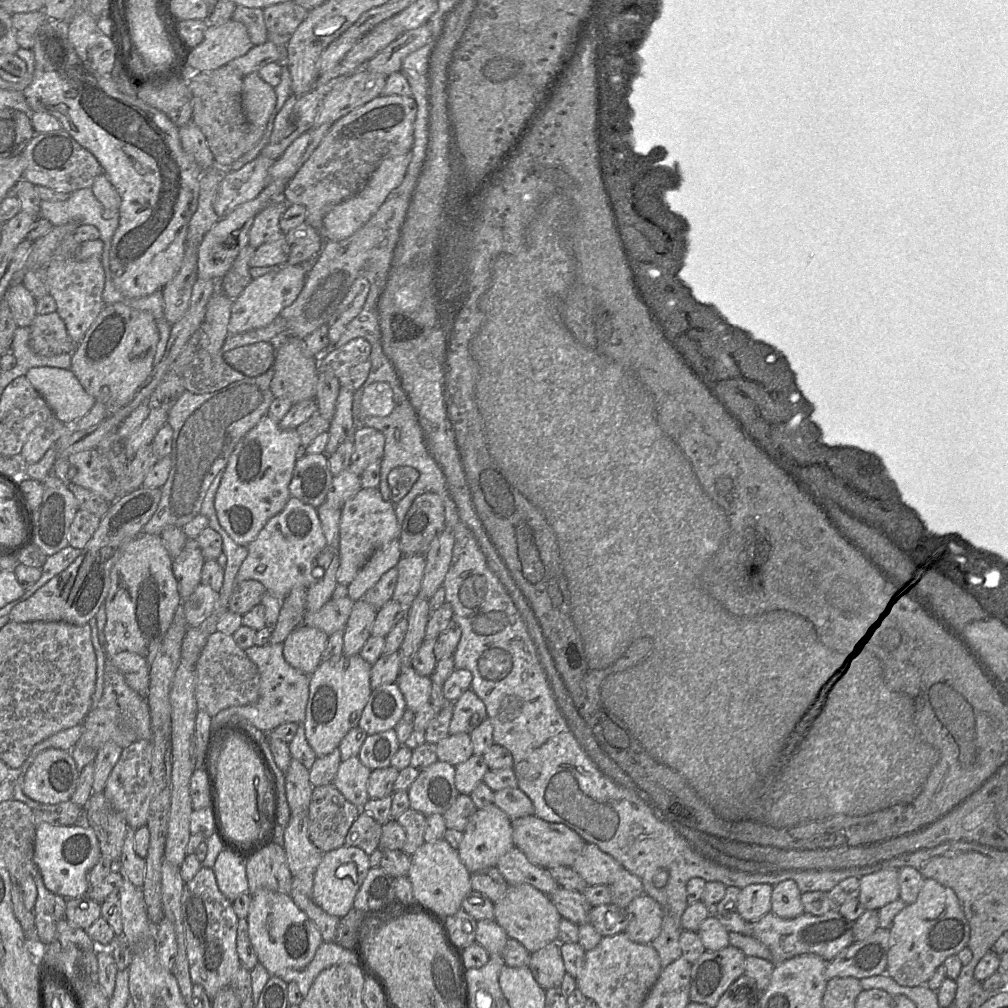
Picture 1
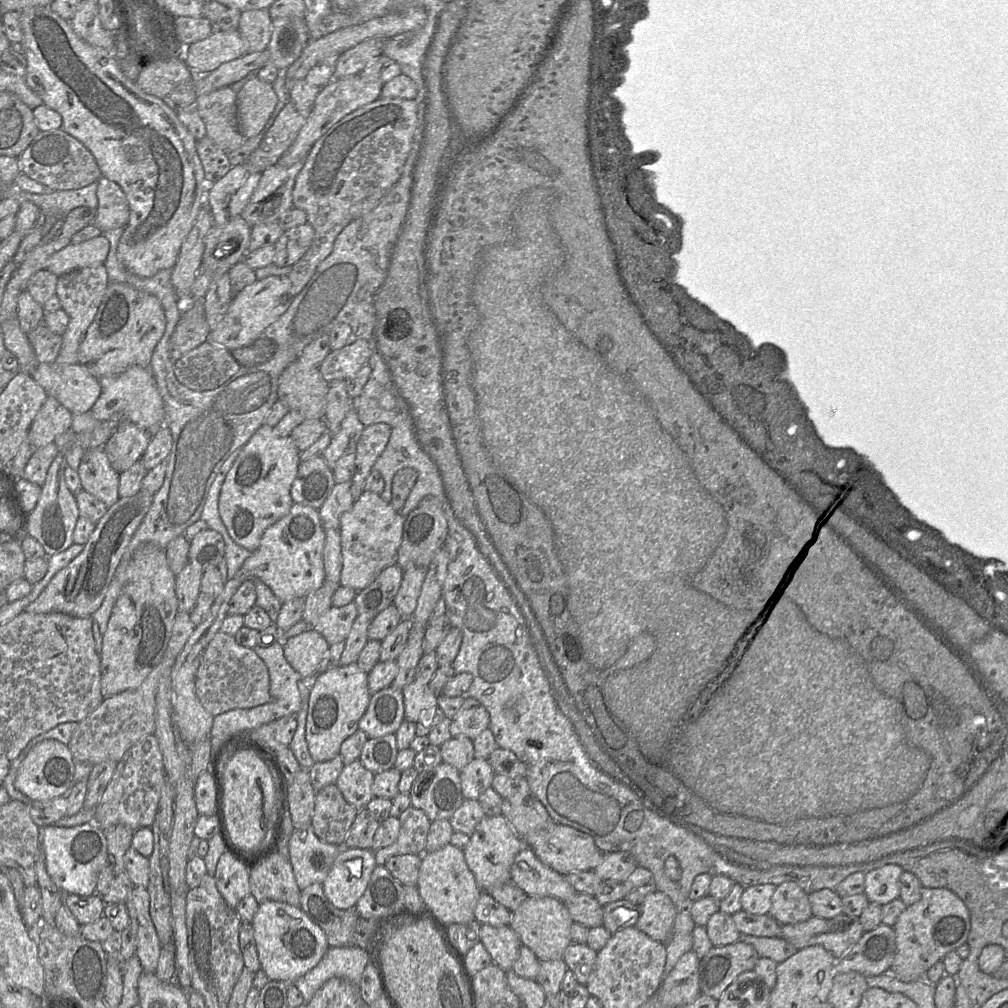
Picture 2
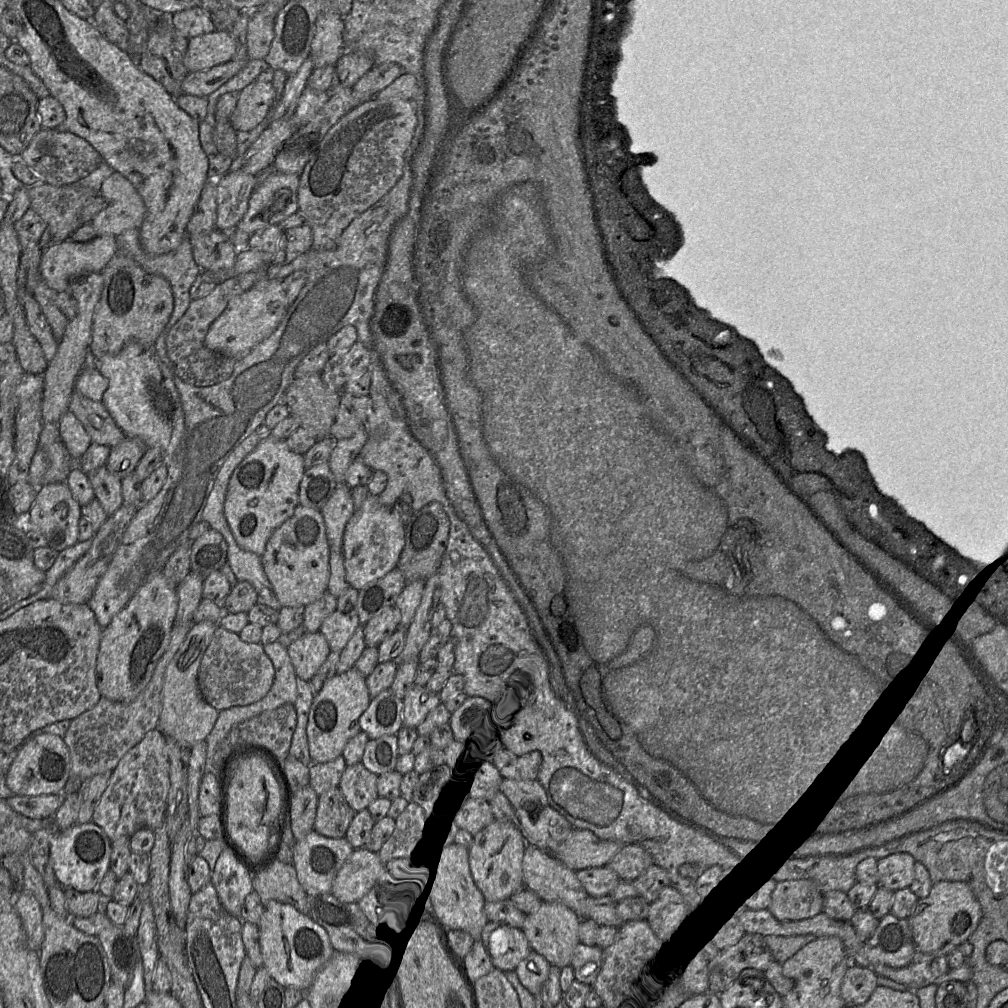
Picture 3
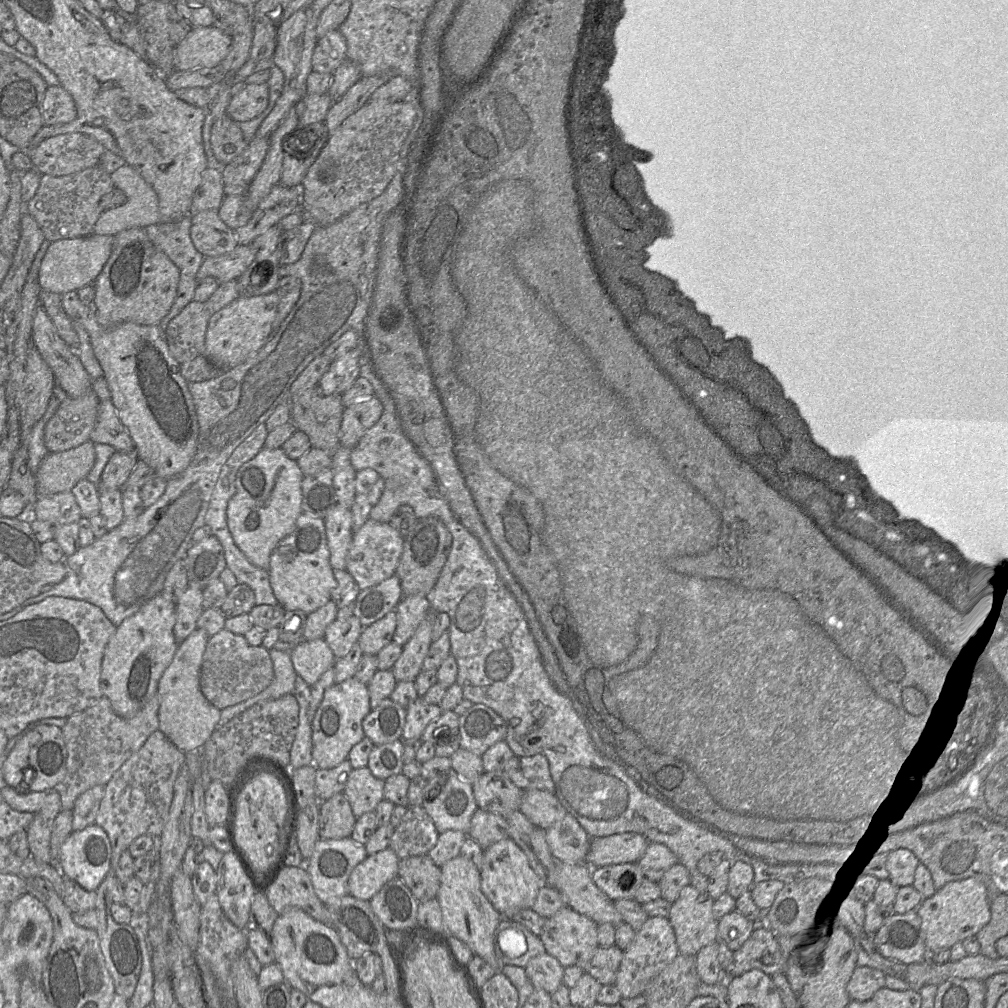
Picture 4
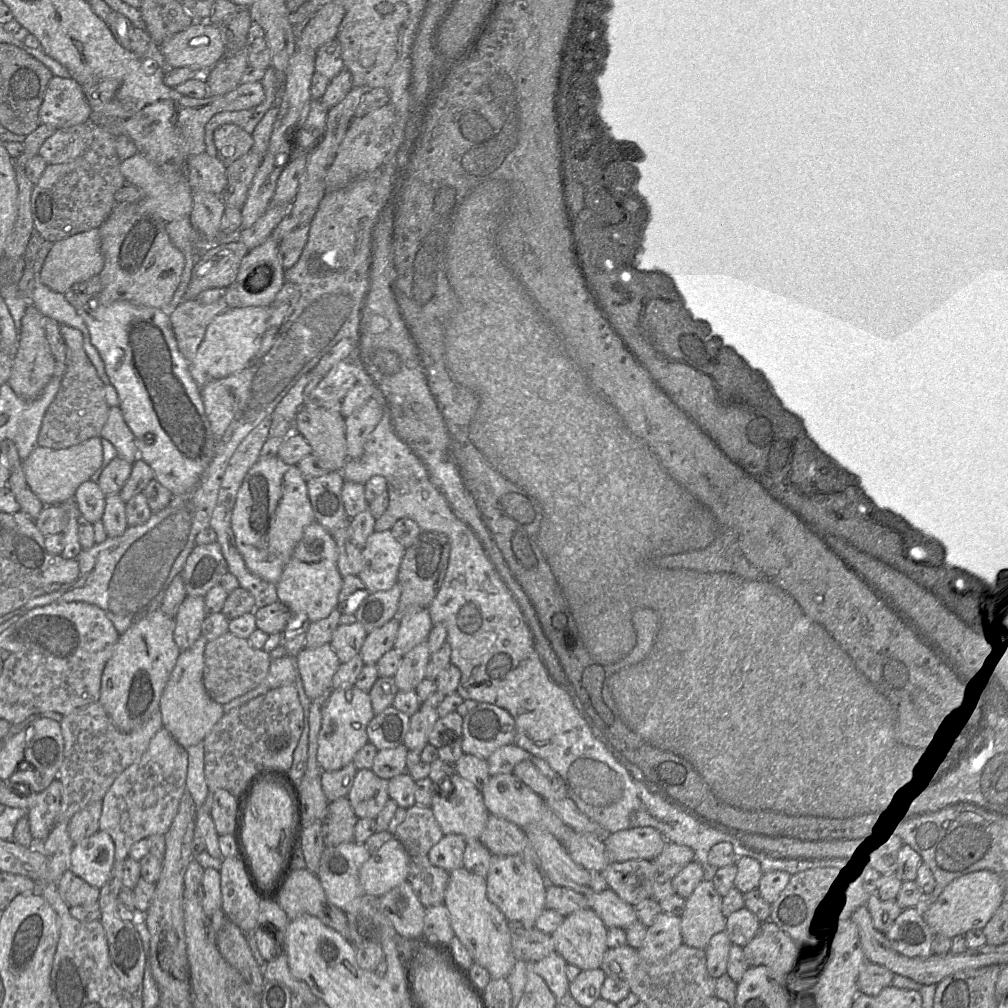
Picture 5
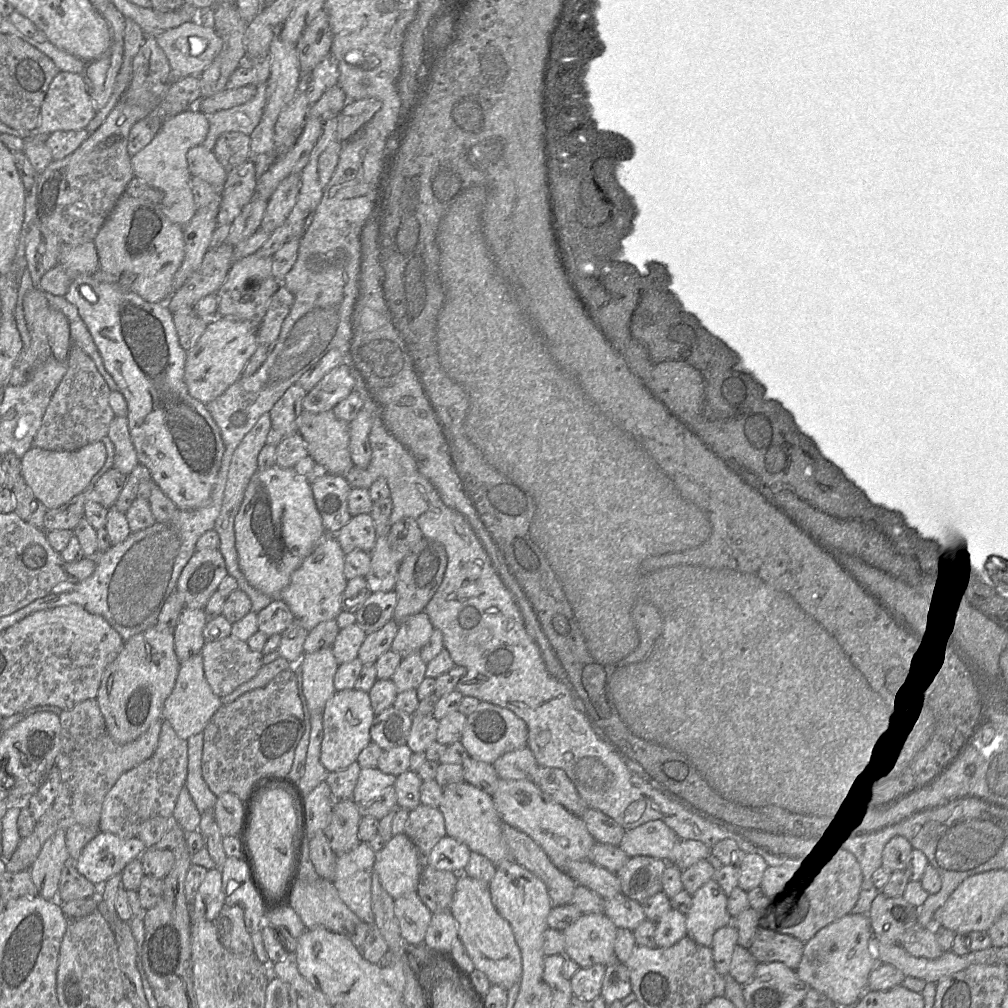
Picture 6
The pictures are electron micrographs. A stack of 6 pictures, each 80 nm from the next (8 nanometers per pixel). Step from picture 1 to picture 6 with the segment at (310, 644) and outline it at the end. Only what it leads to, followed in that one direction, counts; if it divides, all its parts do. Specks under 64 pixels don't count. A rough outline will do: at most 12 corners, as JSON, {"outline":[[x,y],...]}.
{"outline":[[332,648],[303,654],[302,687],[310,715],[336,692]]}

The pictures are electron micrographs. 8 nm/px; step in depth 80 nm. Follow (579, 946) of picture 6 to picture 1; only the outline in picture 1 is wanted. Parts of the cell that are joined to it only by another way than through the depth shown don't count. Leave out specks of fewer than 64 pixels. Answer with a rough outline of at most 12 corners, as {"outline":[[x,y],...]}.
{"outline":[[529,884],[509,885],[494,920],[530,953],[557,943],[562,916]]}

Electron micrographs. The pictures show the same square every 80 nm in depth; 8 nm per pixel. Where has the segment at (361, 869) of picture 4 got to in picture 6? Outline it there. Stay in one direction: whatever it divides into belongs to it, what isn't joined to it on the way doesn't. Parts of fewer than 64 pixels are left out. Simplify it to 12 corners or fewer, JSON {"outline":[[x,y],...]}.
{"outline":[[404,834],[375,853],[394,898],[417,891],[425,859]]}

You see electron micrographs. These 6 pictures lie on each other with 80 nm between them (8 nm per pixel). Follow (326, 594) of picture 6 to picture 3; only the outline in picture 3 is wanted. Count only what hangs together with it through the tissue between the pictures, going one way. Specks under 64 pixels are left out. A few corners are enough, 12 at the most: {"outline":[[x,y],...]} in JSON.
{"outline":[[298,505],[261,556],[282,607],[323,596],[321,511]]}

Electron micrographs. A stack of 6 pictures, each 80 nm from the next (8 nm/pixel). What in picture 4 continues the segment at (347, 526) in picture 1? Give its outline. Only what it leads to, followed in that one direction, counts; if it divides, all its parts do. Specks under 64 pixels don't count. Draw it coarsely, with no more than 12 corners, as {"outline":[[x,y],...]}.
{"outline":[[390,522],[354,530],[346,570],[361,590],[396,573],[404,546]]}

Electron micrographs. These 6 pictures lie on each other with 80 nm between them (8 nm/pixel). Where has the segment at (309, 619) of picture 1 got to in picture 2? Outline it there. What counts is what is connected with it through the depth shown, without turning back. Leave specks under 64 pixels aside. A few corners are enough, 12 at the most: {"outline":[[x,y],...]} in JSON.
{"outline":[[354,601],[331,606],[311,628],[329,645],[345,642],[357,616]]}

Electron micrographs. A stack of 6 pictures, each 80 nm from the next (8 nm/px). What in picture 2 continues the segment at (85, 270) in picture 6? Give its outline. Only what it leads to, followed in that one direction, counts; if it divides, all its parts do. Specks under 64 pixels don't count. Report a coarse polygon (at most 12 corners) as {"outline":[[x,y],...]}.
{"outline":[[102,234],[54,253],[45,270],[57,277],[104,264],[109,240]]}

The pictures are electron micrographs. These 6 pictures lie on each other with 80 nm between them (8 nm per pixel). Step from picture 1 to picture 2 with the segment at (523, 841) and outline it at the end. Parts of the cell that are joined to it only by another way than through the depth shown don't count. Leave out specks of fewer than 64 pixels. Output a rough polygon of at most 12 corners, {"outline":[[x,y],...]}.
{"outline":[[556,822],[525,845],[563,875],[603,858],[590,835]]}

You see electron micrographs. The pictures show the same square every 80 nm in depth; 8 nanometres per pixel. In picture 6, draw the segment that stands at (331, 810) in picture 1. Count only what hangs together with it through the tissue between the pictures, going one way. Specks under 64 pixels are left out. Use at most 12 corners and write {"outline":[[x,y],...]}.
{"outline":[[351,799],[334,803],[324,834],[335,854],[361,843]]}

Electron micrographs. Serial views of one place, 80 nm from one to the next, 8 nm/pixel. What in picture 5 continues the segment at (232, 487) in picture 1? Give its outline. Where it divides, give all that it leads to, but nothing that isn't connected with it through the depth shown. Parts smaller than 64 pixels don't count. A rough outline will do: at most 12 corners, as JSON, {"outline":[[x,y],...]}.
{"outline":[[259,458],[231,516],[248,570],[279,580],[315,521],[297,465]]}

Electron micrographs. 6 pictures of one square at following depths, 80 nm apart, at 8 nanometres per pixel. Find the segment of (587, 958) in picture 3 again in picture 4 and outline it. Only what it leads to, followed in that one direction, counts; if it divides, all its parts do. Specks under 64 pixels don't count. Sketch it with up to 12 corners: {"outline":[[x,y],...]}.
{"outline":[[599,947],[584,972],[614,984],[624,951]]}

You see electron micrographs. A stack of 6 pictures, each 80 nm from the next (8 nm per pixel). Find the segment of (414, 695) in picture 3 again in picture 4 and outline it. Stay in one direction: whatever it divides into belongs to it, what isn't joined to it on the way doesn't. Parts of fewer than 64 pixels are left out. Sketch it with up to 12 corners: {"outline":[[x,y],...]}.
{"outline":[[419,696],[406,708],[402,740],[420,739],[442,712]]}

